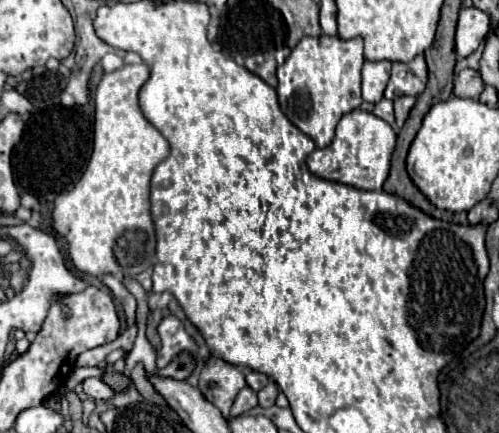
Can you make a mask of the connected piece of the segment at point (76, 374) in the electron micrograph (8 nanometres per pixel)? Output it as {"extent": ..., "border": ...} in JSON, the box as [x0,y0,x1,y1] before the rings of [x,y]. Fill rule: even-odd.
{"extent":[67,367,103,389],"border":[[[73,367],[71,375],[67,377],[67,387],[75,389],[83,379],[87,377],[99,377],[103,375],[103,368],[100,367]]]}

